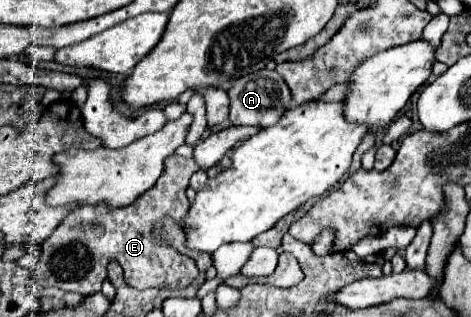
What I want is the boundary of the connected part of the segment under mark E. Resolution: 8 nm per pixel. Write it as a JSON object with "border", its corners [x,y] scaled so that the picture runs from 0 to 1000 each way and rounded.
{"border":[[[363,486],[350,505],[350,536],[338,574],[329,574],[329,587],[312,599],[304,625],[278,637],[278,650],[253,650],[253,662],[236,662],[236,650],[176,650],[172,662],[155,662],[87,776],[87,814],[74,845],[74,877],[83,896],[117,902],[138,921],[163,921],[172,934],[202,927],[214,915],[214,896],[227,877],[231,826],[244,820],[257,833],[270,896],[291,915],[397,909],[423,864],[418,833],[380,801],[338,744],[338,694],[363,688],[376,713],[393,707],[393,681],[406,650],[393,599],[414,536],[423,536],[423,524],[410,498]]]}

